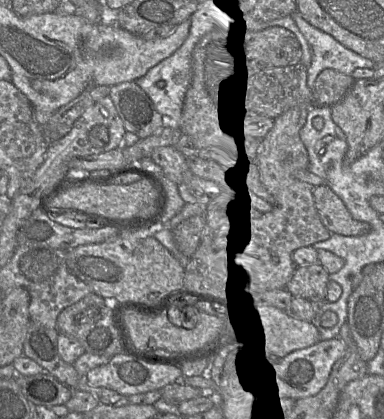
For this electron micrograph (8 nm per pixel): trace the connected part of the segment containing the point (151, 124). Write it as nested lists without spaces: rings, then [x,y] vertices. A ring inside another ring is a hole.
[[[136,82],[111,86],[109,95],[125,130],[139,139],[153,135],[166,124],[164,117],[158,113],[149,96]]]

